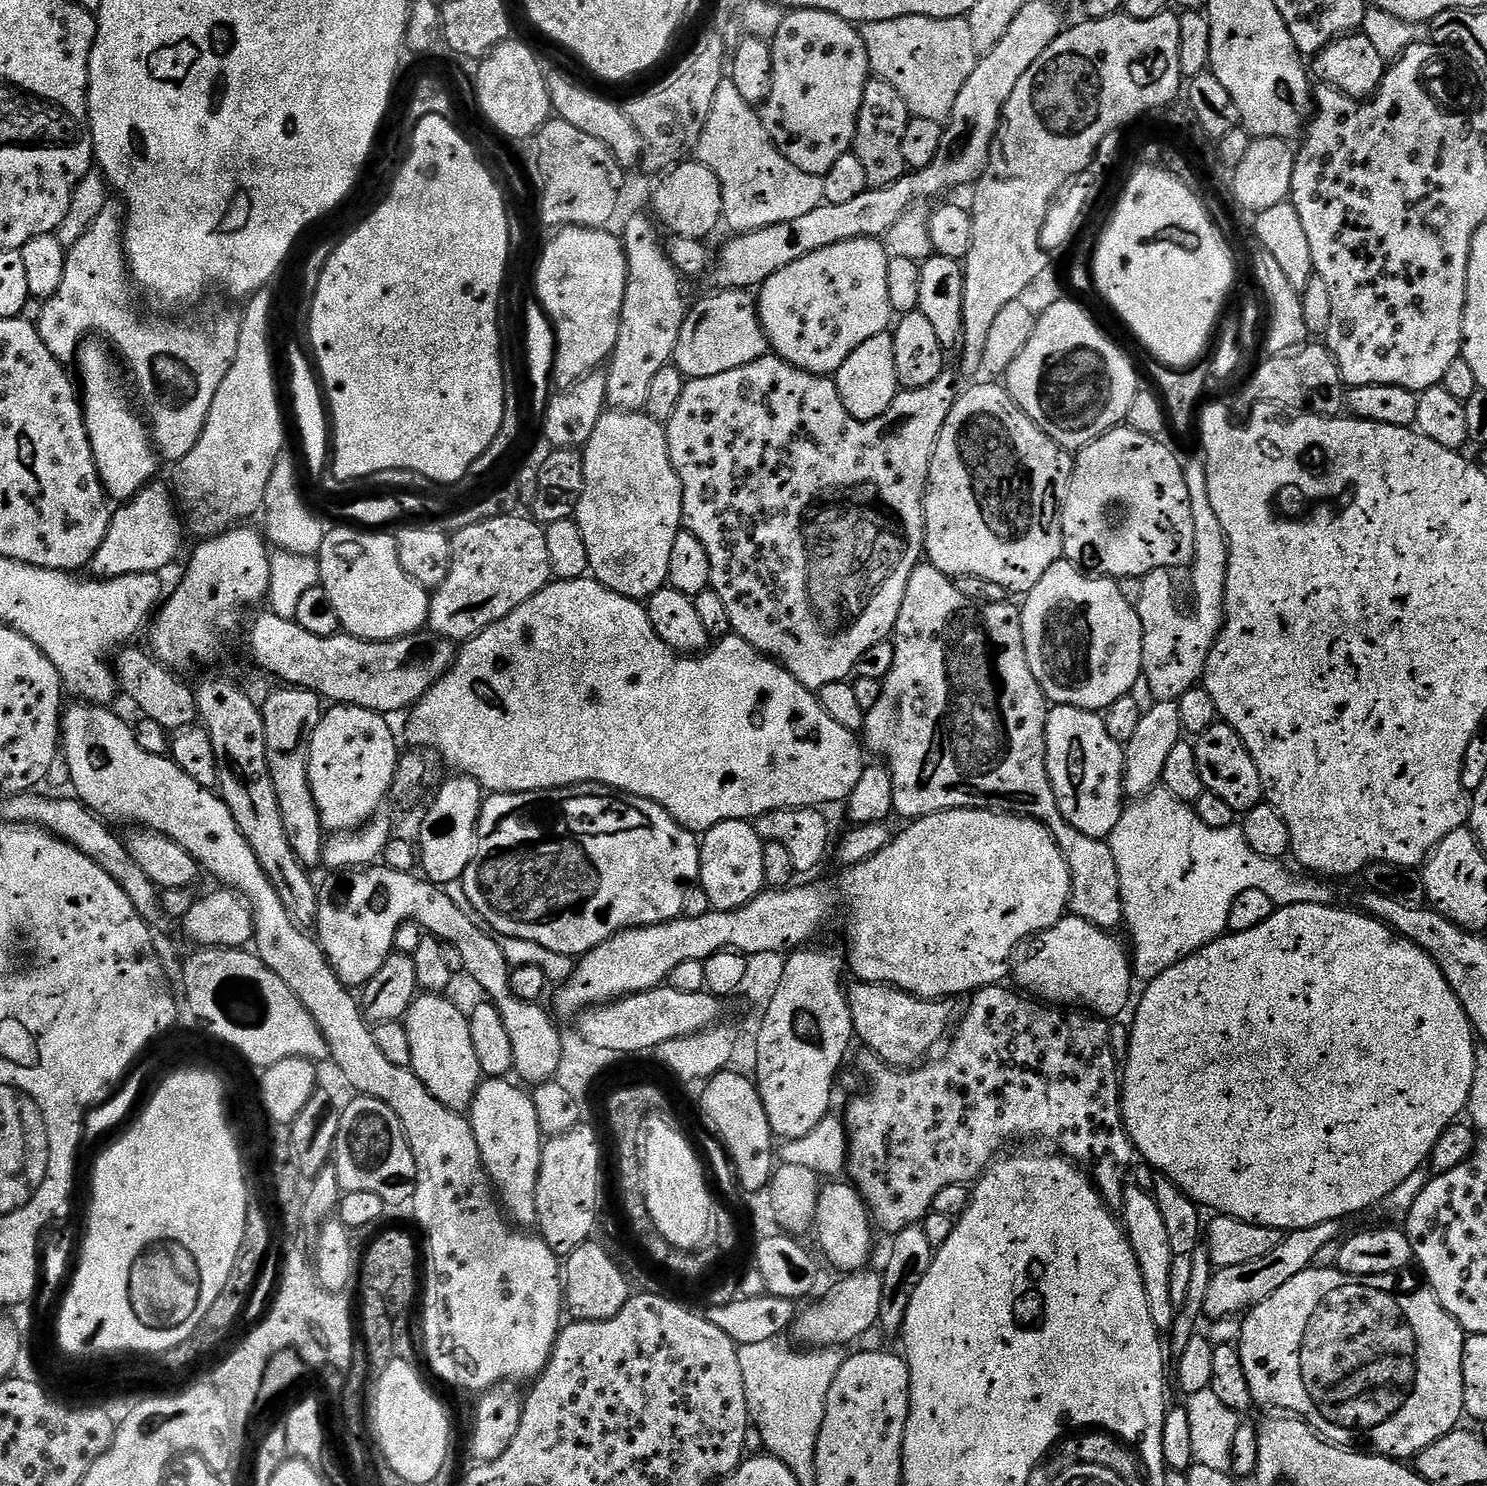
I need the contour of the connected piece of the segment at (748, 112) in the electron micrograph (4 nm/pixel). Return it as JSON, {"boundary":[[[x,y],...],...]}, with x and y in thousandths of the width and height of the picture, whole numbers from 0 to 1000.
{"boundary":[[[491,52],[486,54],[483,58],[483,63],[480,63],[480,71],[477,71],[475,85],[467,96],[467,105],[470,110],[477,113],[480,120],[483,120],[486,128],[486,148],[493,153],[493,157],[506,156],[523,149],[532,149],[534,147],[539,147],[539,144],[545,144],[545,141],[555,137],[553,120],[542,117],[542,114],[537,114],[537,112],[529,109],[529,106],[521,98],[518,90],[515,90],[510,75],[503,70],[499,63],[496,63]]]}

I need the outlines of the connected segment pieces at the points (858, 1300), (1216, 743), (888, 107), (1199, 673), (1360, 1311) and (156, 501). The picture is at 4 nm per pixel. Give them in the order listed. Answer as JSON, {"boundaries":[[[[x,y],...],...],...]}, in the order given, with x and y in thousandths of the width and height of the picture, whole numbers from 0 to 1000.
{"boundaries":[[[[591,855],[571,856],[564,859],[565,862],[555,871],[552,875],[547,874],[544,880],[539,880],[535,884],[535,888],[533,889],[531,896],[535,898],[539,905],[547,907],[559,907],[560,906],[570,906],[576,903],[581,895],[589,892],[591,887],[591,879],[593,874],[594,860]]],[[[822,486],[814,488],[804,496],[803,503],[806,510],[806,521],[808,521],[812,532],[819,534],[819,537],[822,537],[832,548],[838,547],[848,540],[850,532],[846,524],[846,515],[843,515],[843,510],[841,510],[835,497],[829,489]]],[[[588,52],[584,53],[584,57],[580,61],[580,71],[577,74],[576,90],[573,94],[573,102],[577,106],[577,109],[580,109],[580,114],[582,114],[582,120],[586,126],[592,127],[609,118],[609,111],[607,106],[606,94],[611,80],[612,76],[609,69],[607,69],[607,63],[604,63],[604,61],[601,61],[601,58],[599,58],[599,55]]],[[[809,309],[796,310],[798,330],[800,330],[800,346],[803,346],[803,370],[802,371],[802,401],[804,407],[800,415],[794,415],[791,410],[791,404],[785,396],[777,396],[777,387],[773,386],[768,390],[768,402],[764,406],[764,412],[768,419],[768,445],[769,455],[773,459],[773,464],[779,471],[793,472],[798,464],[805,462],[809,456],[810,449],[812,445],[814,437],[823,419],[823,398],[824,397],[824,381],[826,380],[826,360],[822,357],[822,351],[819,351],[819,346],[816,346],[816,341],[814,341],[814,330],[811,330],[811,316]]],[[[896,853],[893,854],[879,853],[876,857],[870,857],[865,865],[857,868],[854,873],[846,876],[839,881],[836,886],[837,892],[833,894],[834,904],[834,921],[837,923],[837,929],[839,931],[839,937],[845,945],[851,945],[853,949],[863,949],[870,954],[880,958],[883,964],[892,968],[899,973],[911,973],[915,976],[922,976],[925,979],[933,980],[939,984],[951,981],[959,973],[967,970],[972,965],[980,963],[982,953],[985,952],[983,941],[983,911],[985,910],[985,896],[982,890],[968,878],[962,867],[956,865],[953,869],[938,869],[933,867],[929,859],[909,859]]],[[[107,324],[100,326],[79,342],[81,343],[76,344],[71,362],[62,376],[61,386],[66,389],[75,390],[89,386],[109,384],[119,374],[124,360],[124,354],[114,328]]]]}

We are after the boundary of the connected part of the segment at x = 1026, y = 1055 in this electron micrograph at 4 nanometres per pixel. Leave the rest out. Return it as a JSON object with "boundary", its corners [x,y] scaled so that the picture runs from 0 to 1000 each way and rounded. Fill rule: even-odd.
{"boundary":[[[666,662],[663,665],[658,665],[653,668],[652,673],[654,674],[652,674],[648,684],[646,686],[645,684],[639,699],[631,706],[631,708],[633,707],[632,711],[627,710],[612,719],[601,719],[599,716],[594,715],[587,708],[579,707],[577,721],[580,726],[581,724],[584,726],[584,735],[574,738],[571,742],[570,746],[566,749],[568,758],[570,762],[570,779],[572,781],[569,786],[569,791],[576,801],[578,803],[582,810],[584,811],[584,815],[588,826],[597,829],[597,830],[602,830],[609,826],[618,824],[621,819],[627,815],[627,809],[634,799],[642,798],[642,797],[651,798],[658,794],[668,780],[667,775],[671,775],[675,770],[678,770],[680,767],[687,766],[688,764],[697,764],[699,767],[705,767],[706,769],[711,770],[714,773],[711,773],[718,780],[731,787],[734,796],[737,797],[737,800],[742,808],[743,813],[748,817],[755,816],[756,800],[759,796],[759,788],[761,786],[763,773],[761,766],[759,765],[759,761],[756,757],[756,752],[753,750],[755,724],[752,721],[752,713],[751,716],[751,711],[748,709],[748,697],[745,695],[746,687],[742,685],[738,685],[734,682],[730,682],[726,680],[716,680],[713,677],[705,677],[704,675],[692,672],[680,664],[679,664],[679,666],[675,664],[678,664]]]}

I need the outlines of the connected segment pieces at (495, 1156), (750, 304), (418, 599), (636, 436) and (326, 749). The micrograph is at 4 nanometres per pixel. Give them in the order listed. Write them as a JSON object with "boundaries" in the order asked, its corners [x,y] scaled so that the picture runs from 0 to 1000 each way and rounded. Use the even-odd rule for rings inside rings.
{"boundaries":[[[[342,725],[326,726],[317,740],[316,753],[319,766],[321,766],[325,787],[328,788],[328,793],[338,815],[348,824],[358,825],[360,824],[364,762],[357,737],[352,731],[346,732],[343,727]]],[[[488,194],[482,197],[469,205],[467,203],[459,217],[459,225],[456,225],[452,244],[463,256],[488,252],[488,249],[504,246],[504,244],[510,244],[510,241],[517,239],[516,228],[508,208],[508,199],[500,194]]],[[[231,354],[220,359],[214,372],[215,392],[227,410],[229,422],[244,431],[267,431],[280,427],[288,419],[289,396],[281,394],[268,378],[266,360]]],[[[407,277],[399,292],[391,302],[393,308],[393,326],[387,341],[387,351],[394,365],[395,382],[403,393],[424,404],[435,404],[443,396],[449,393],[451,372],[453,362],[459,357],[460,333],[459,324],[451,311],[449,291],[433,277]]],[[[227,474],[221,477],[221,479],[220,477],[216,481],[208,499],[207,505],[208,532],[211,534],[211,540],[214,542],[214,548],[217,550],[218,558],[223,561],[239,560],[255,547],[253,546],[258,538],[262,538],[270,506],[270,504],[266,504],[266,495],[256,480],[235,474]]]]}

